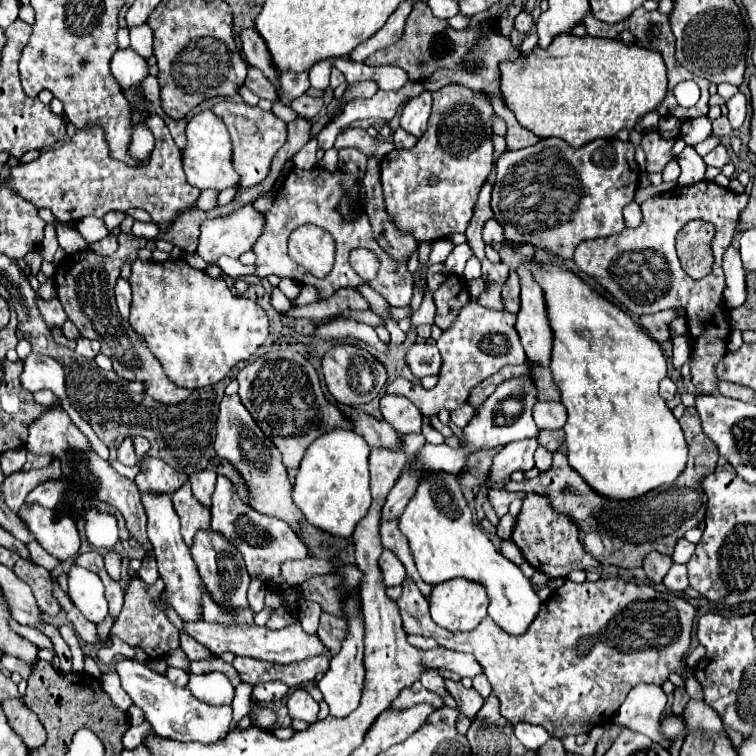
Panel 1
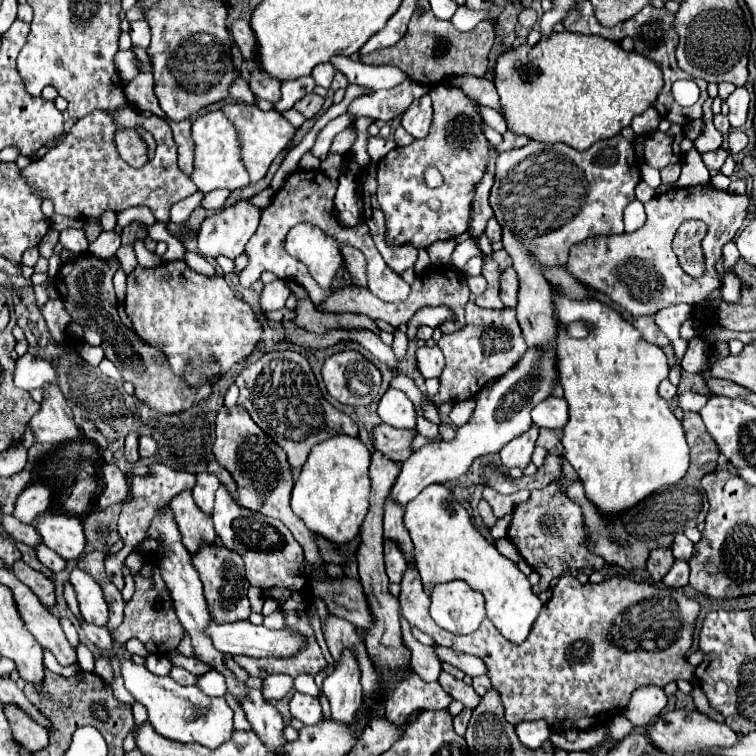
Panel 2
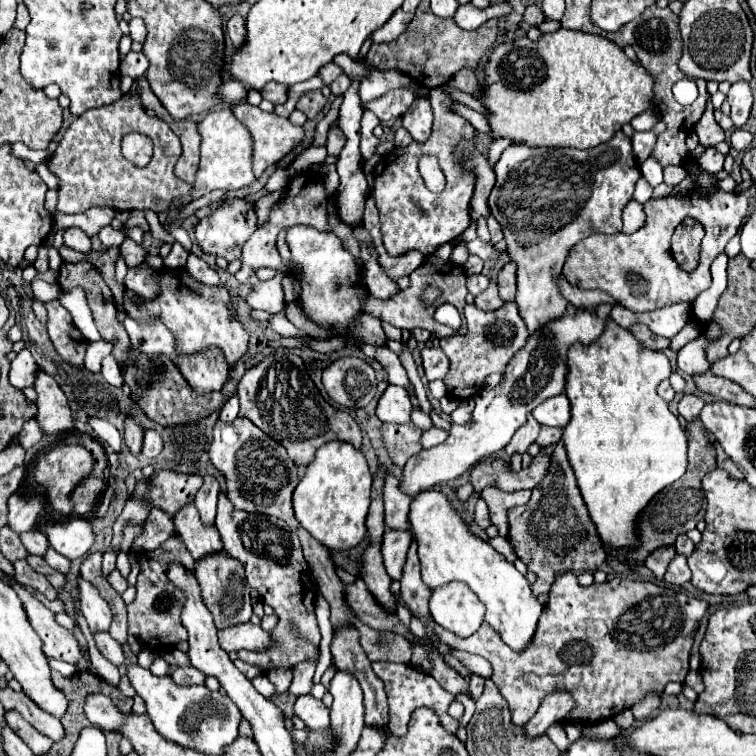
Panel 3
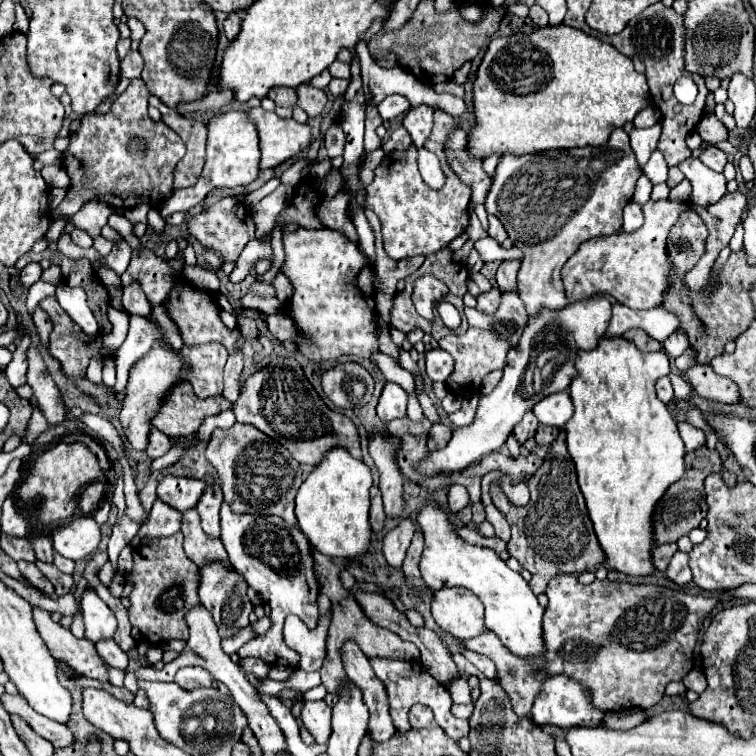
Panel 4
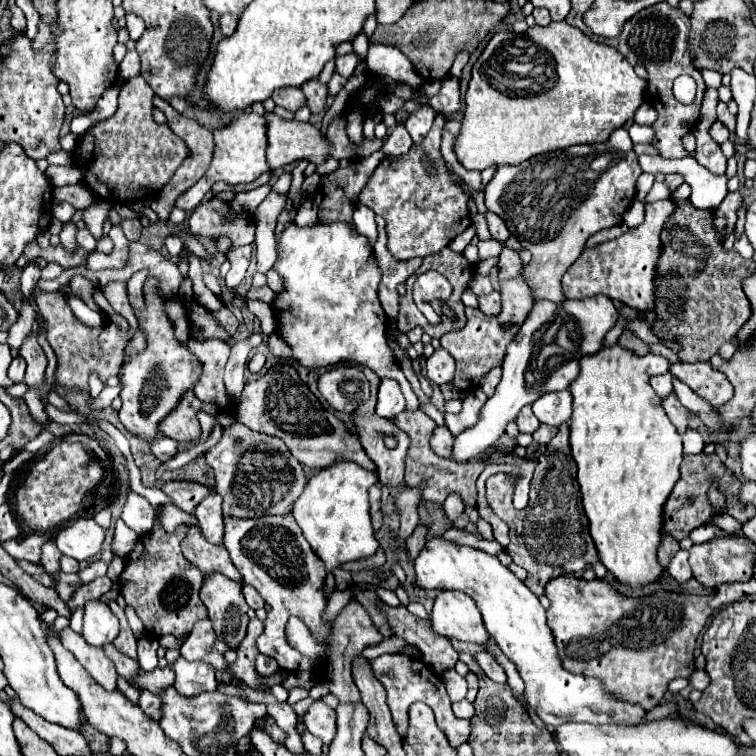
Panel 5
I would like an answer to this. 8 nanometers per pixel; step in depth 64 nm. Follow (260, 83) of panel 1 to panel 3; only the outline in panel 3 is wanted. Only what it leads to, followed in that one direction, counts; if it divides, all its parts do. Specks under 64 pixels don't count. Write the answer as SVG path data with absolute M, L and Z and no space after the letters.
M268 84L264 90L262 90L262 98L274 102L274 104L284 104L288 100L288 88L284 88L284 84Z

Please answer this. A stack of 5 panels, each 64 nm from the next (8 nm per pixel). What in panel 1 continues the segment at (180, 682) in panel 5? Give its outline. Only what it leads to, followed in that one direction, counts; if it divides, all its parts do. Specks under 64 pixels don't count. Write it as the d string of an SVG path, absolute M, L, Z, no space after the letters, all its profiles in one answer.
M168 668L166 676L168 676L168 680L174 682L176 686L186 686L186 684L188 684L188 678L190 678L190 674L184 672L182 668Z

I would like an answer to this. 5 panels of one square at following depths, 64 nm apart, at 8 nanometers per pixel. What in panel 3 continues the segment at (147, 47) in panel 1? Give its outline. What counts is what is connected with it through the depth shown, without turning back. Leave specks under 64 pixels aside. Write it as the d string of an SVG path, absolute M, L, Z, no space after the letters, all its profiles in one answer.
M140 18L130 20L130 38L134 42L144 42L146 40L146 24Z

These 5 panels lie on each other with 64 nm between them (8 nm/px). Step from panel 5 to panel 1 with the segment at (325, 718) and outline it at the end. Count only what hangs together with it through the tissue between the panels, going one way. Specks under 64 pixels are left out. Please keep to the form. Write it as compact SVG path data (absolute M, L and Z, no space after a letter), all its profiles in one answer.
M296 688L288 696L288 714L290 718L298 718L312 724L318 720L318 702L306 690Z

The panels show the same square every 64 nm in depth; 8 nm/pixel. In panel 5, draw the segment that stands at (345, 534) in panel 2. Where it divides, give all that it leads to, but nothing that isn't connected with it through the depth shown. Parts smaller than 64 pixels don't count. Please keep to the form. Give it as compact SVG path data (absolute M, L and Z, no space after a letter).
M336 462L334 466L312 476L302 496L296 500L294 518L314 554L326 564L328 570L376 554L378 542L368 514L368 488L377 482L375 472L368 472L354 462Z

